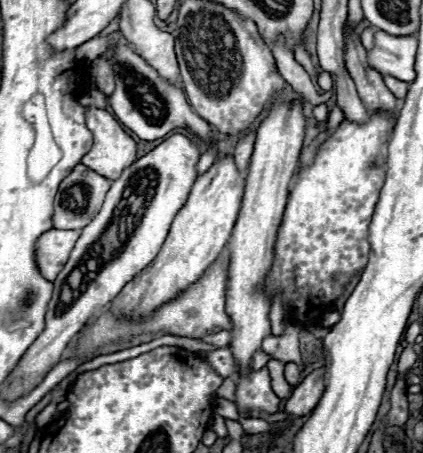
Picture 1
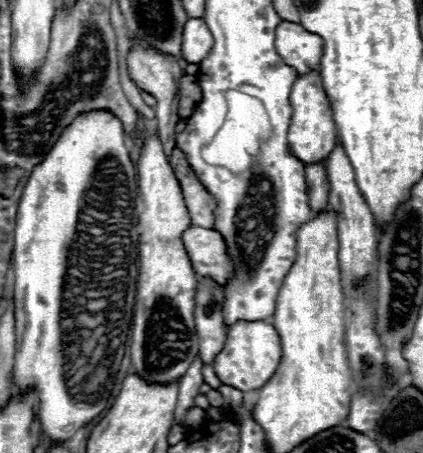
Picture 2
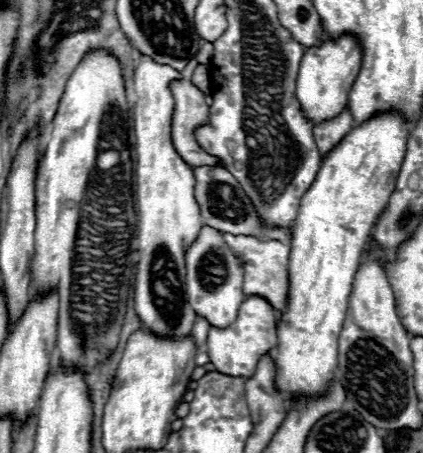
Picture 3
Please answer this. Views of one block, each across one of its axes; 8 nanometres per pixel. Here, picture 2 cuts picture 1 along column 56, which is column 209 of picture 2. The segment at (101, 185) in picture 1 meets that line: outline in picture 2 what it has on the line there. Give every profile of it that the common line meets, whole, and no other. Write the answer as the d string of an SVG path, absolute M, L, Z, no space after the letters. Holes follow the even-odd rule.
M174 148L174 152L170 154L170 164L176 172L176 178L180 180L192 224L202 226L202 228L214 228L214 210L218 204L208 194L208 190L202 186L202 182L196 178L194 170L190 168L180 148Z

